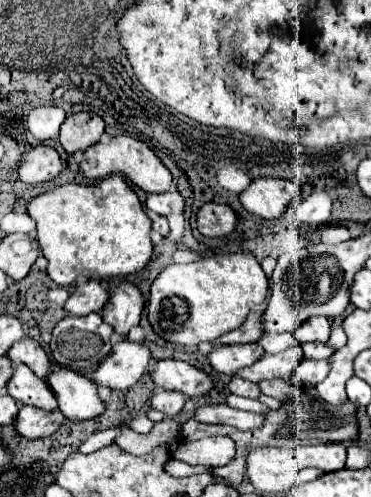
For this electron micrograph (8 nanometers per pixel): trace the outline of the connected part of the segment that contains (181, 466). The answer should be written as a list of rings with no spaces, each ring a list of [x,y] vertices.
[[[171,459],[171,461],[165,465],[165,469],[167,469],[167,473],[173,475],[173,477],[187,477],[187,475],[193,475],[193,473],[209,473],[209,471],[211,471],[211,467],[203,467],[203,465],[199,465],[199,467],[189,467],[189,465],[185,465],[185,463],[177,461],[177,459]]]

